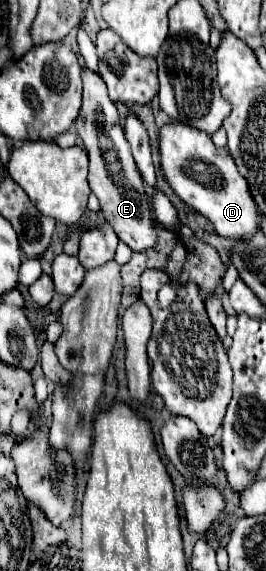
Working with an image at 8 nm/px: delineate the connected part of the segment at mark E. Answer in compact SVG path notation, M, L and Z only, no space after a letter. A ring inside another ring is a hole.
M83 69L83 107L75 121L75 129L89 153L89 187L101 203L105 221L133 251L155 249L159 235L151 215L149 195L145 193L145 185L125 139L119 111L109 99L103 79L89 69Z

